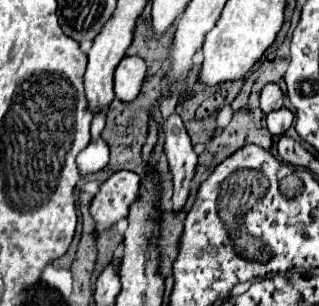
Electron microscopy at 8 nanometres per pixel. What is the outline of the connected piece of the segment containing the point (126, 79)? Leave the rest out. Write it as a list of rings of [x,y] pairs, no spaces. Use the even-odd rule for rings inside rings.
[[[123,57],[115,69],[115,95],[121,101],[133,101],[145,77],[145,61],[141,57]]]

